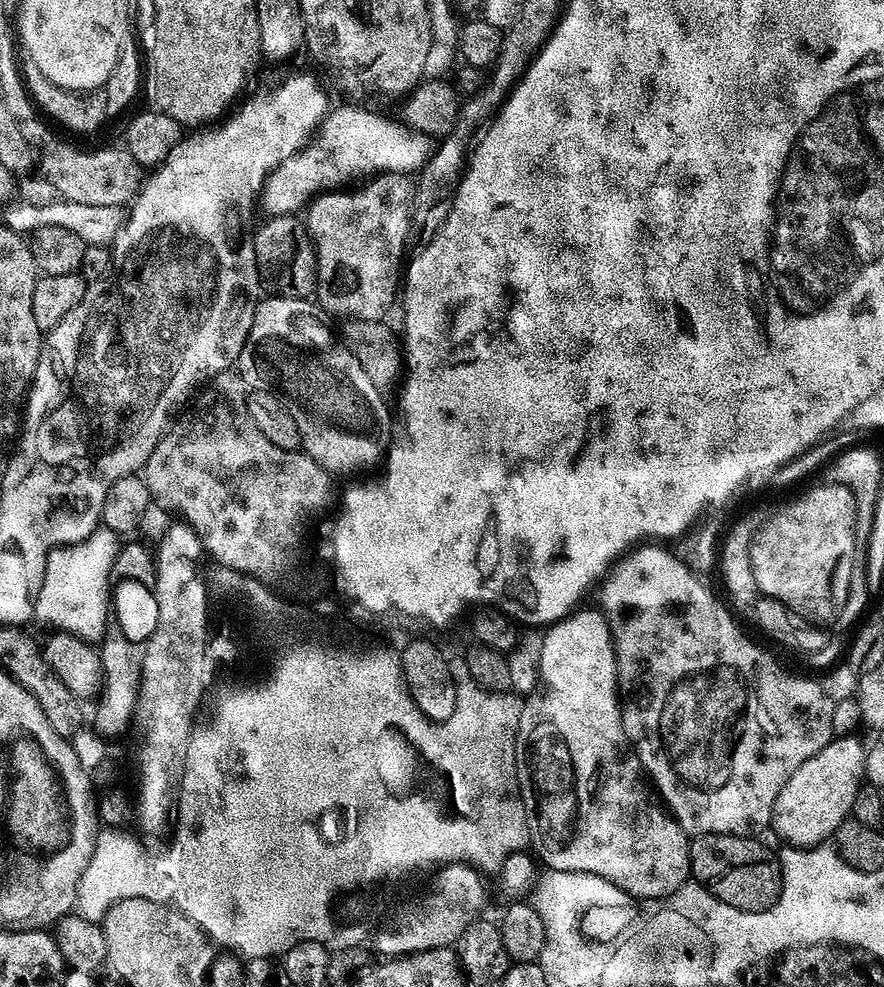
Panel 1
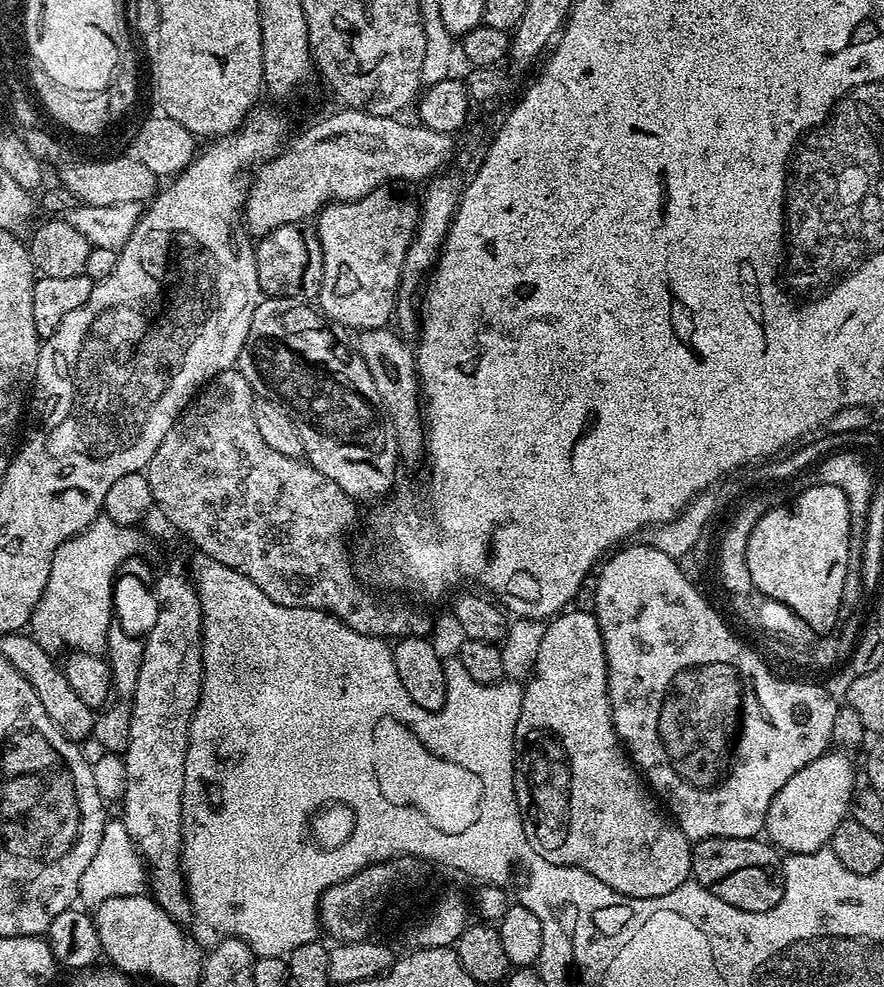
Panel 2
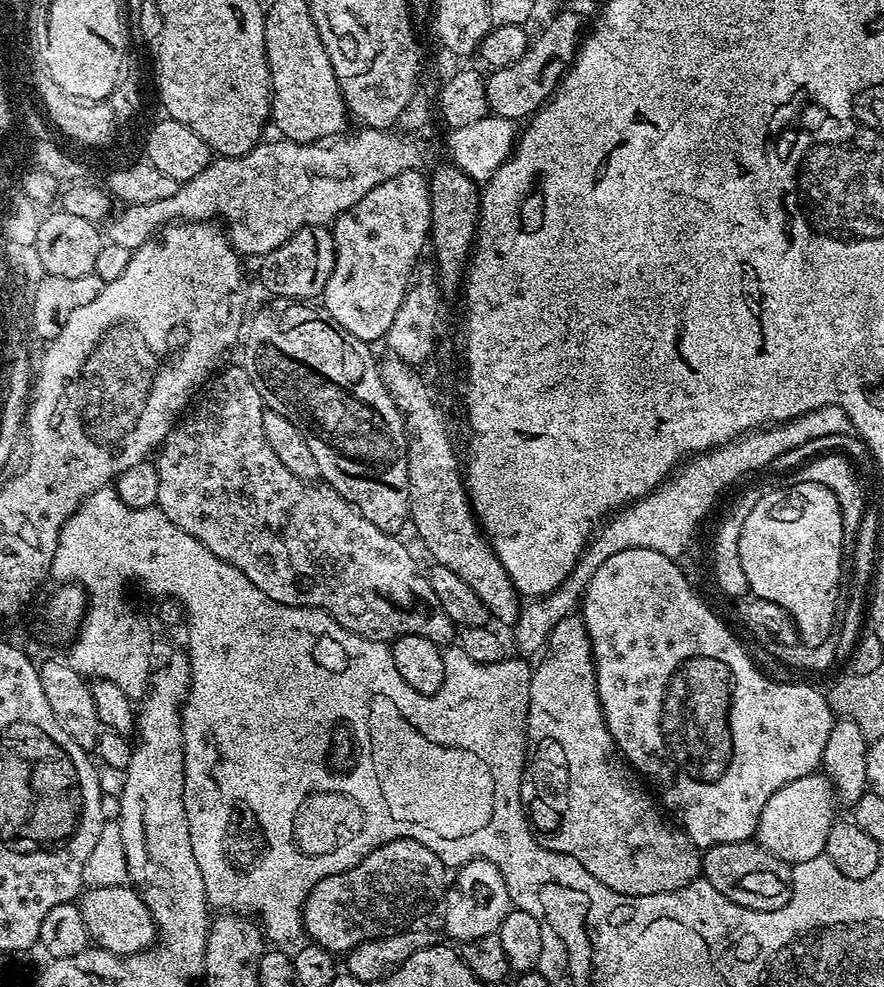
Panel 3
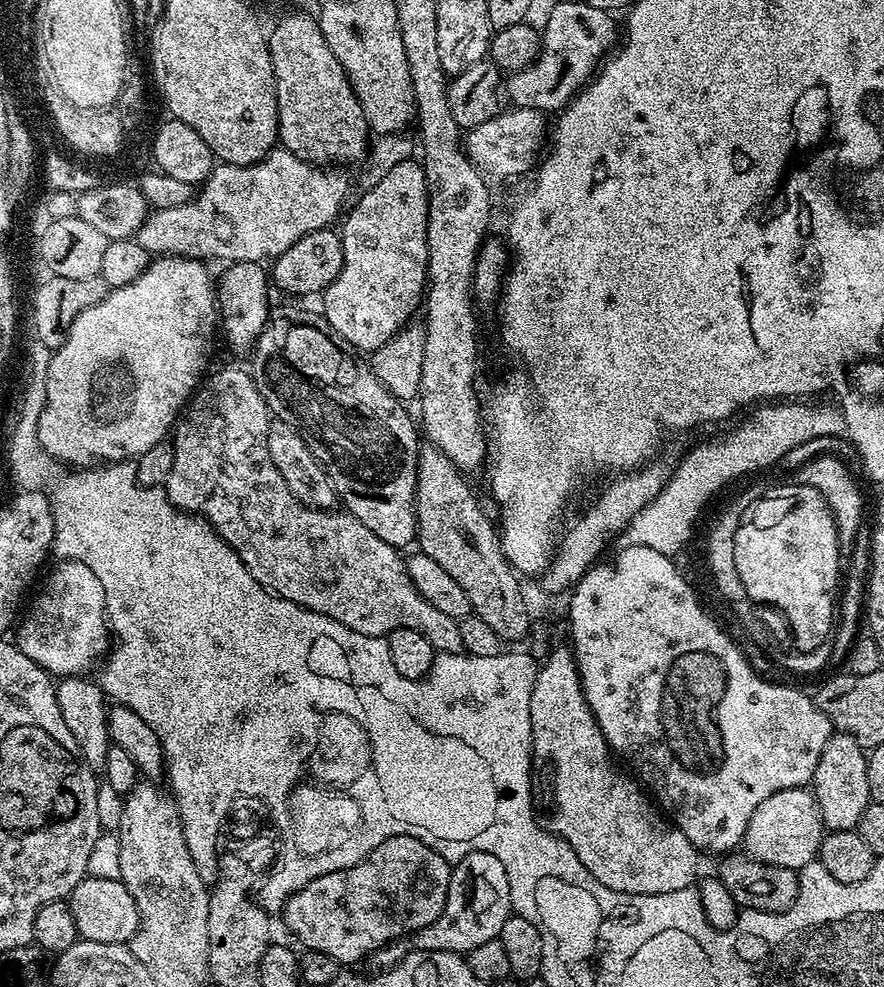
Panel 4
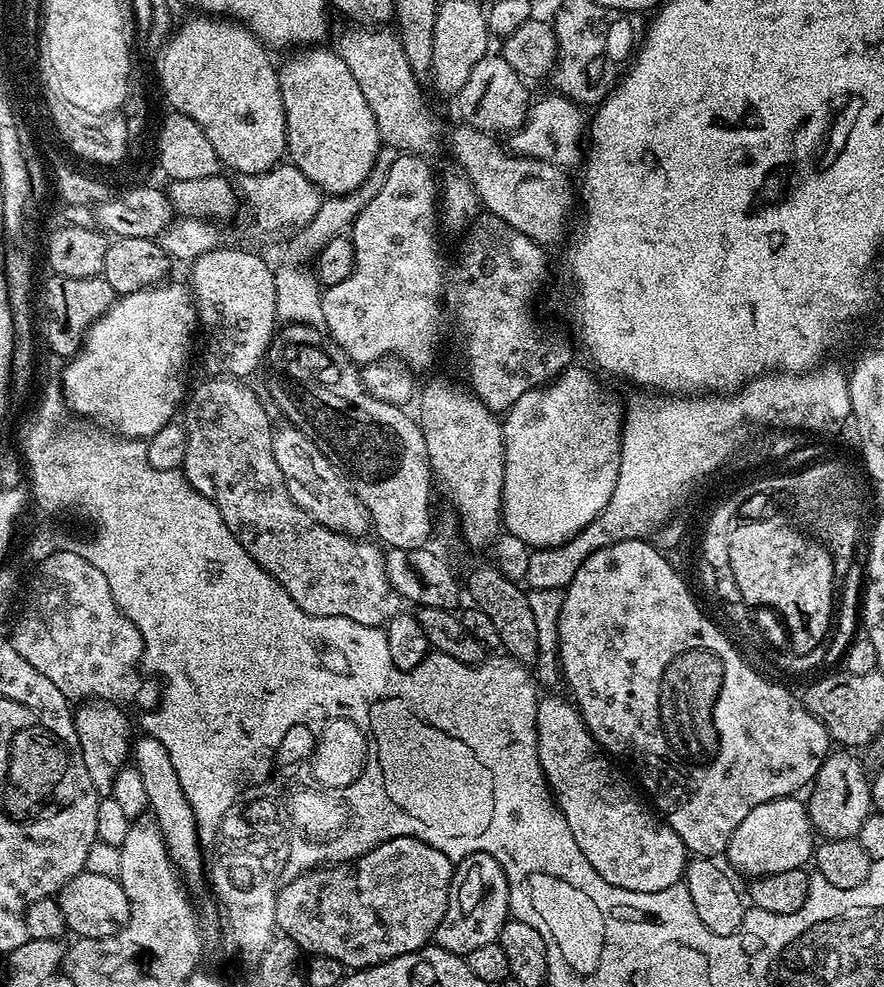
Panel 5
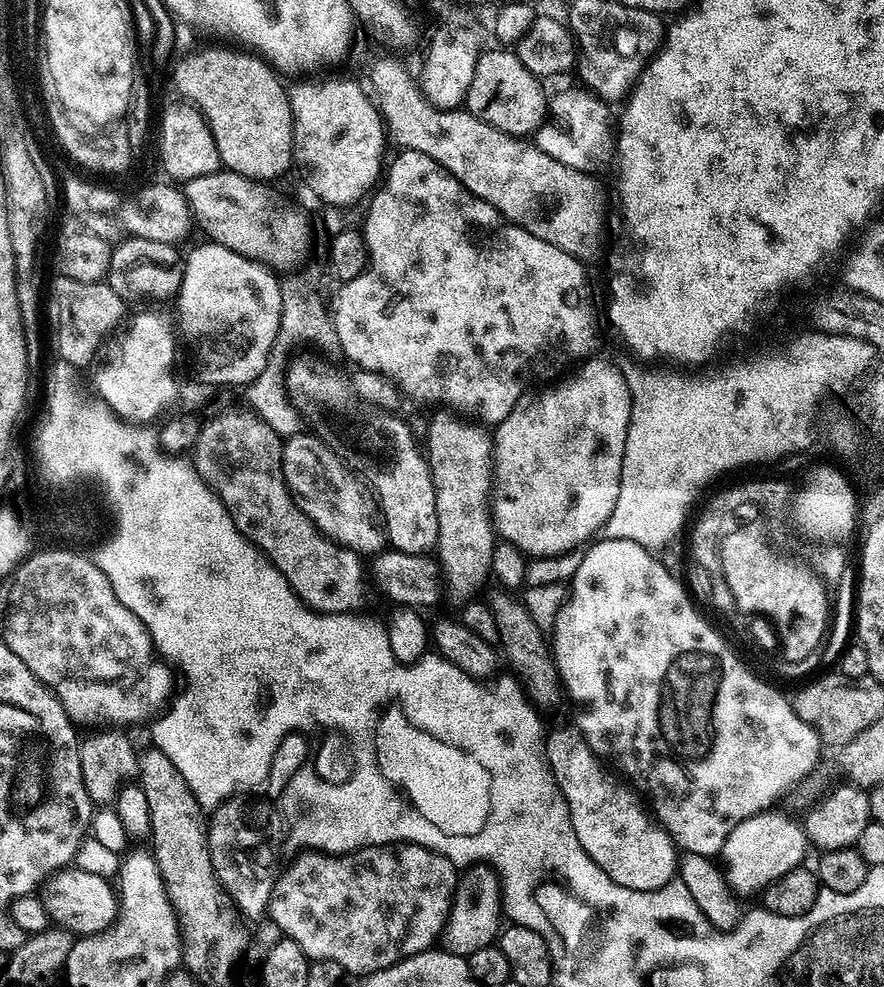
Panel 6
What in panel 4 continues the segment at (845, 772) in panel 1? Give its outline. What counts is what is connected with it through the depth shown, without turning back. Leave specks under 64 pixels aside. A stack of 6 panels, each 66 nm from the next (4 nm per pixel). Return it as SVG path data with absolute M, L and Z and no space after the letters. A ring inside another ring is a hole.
M807 787L791 788L782 790L778 794L770 794L770 798L766 798L766 802L762 802L762 806L758 806L758 810L754 810L754 814L746 826L742 848L751 859L760 860L763 864L799 870L819 857L820 844L824 841L825 835L826 829L823 822L820 821L816 797Z

